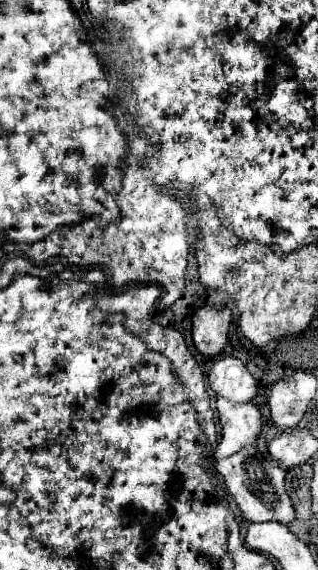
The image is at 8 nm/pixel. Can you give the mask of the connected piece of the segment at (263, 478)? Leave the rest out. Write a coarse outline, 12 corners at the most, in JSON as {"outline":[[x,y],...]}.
{"outline":[[250,445],[222,461],[248,523],[296,519],[284,469]]}

